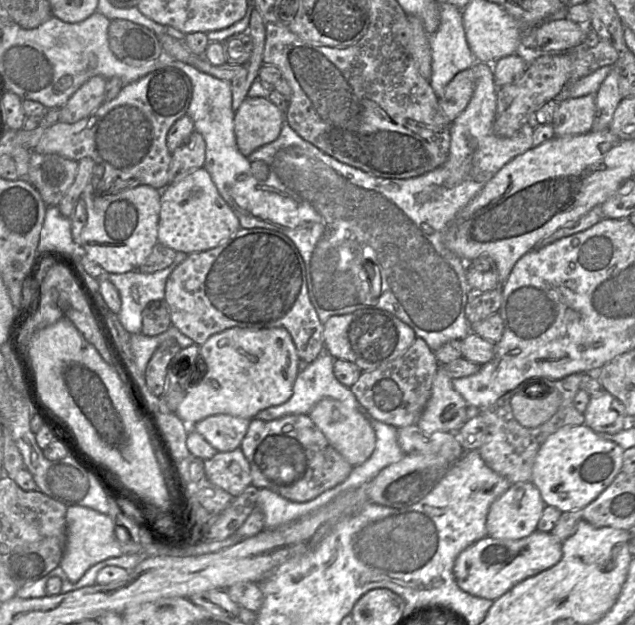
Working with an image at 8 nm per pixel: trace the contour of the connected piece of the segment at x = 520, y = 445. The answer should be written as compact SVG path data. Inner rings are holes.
M574 373L559 380L544 381L548 387L553 386L561 393L562 404L549 420L535 428L522 426L513 415L511 399L517 394L517 389L507 392L494 404L482 409L479 414L486 424L486 435L479 452L483 461L511 484L531 482L536 456L547 438L564 426L585 424L584 413L577 411L573 405L573 399L581 389L583 376L584 373Z

